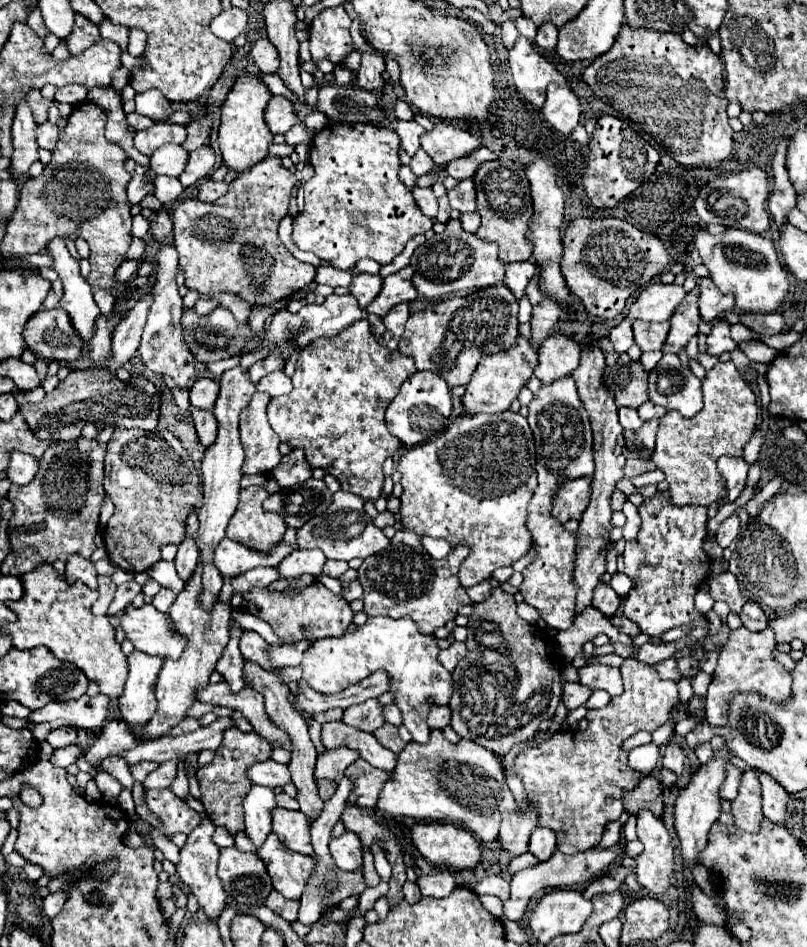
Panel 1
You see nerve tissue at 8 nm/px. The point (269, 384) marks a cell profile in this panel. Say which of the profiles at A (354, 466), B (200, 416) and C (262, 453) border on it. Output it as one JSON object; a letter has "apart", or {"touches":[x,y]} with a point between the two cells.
{"A":{"touches":[285,394]},"B":"apart","C":{"touches":[264,392]}}

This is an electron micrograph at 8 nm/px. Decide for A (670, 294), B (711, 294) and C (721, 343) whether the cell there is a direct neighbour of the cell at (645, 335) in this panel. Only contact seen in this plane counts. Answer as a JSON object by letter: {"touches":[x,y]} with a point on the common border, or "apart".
{"A":{"touches":[648,321]},"B":"apart","C":"apart"}

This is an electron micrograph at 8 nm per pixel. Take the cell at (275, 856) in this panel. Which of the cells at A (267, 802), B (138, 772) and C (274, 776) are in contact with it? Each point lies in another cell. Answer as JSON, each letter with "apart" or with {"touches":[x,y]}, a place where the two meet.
{"A":{"touches":[264,840]},"B":"apart","C":"apart"}

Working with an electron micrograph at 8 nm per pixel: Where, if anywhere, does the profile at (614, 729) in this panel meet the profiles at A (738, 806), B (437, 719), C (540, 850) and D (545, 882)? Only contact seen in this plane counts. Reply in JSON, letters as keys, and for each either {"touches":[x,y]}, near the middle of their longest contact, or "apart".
{"A":"apart","B":"apart","C":{"touches":[550,828]},"D":{"touches":[575,852]}}

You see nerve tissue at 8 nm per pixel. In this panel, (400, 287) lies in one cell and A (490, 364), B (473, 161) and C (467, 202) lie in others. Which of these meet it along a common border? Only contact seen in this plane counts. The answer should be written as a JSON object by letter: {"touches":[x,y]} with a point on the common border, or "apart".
{"A":"apart","B":"apart","C":"apart"}

